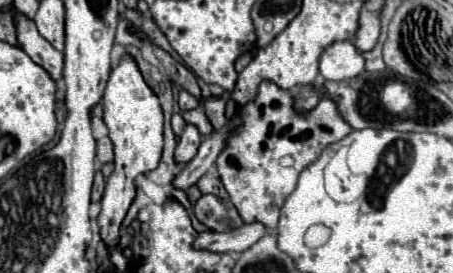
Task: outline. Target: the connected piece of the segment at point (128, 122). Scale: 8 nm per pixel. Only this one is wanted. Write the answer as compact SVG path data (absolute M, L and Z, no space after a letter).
M130 57L112 69L108 87L102 97L103 121L110 131L114 143L114 171L106 179L106 191L102 197L102 211L98 215L100 239L108 249L114 249L120 243L122 221L136 199L136 177L140 173L150 173L158 167L162 155L162 108L158 97L144 83L136 63Z

